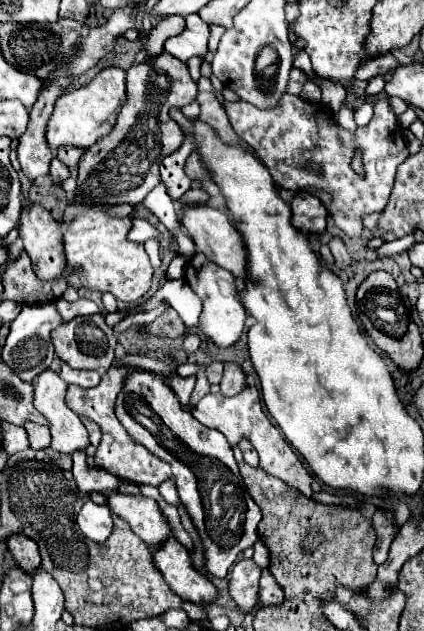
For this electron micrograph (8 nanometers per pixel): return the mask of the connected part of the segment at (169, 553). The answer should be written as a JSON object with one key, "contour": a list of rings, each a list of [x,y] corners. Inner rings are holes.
{"contour":[[[168,537],[160,547],[154,547],[152,561],[170,589],[184,601],[210,603],[216,597],[216,587],[202,573],[190,567],[188,551],[176,537]]]}

